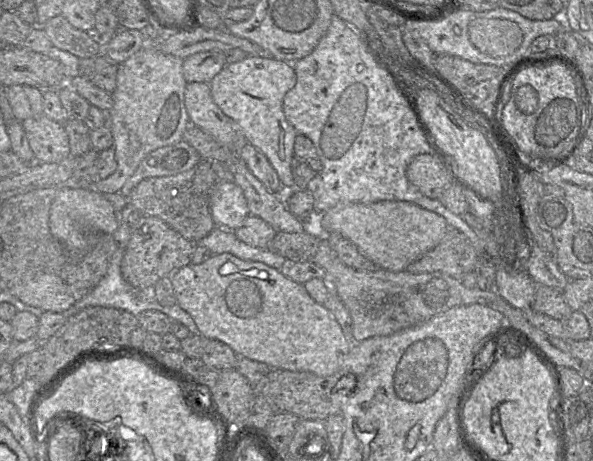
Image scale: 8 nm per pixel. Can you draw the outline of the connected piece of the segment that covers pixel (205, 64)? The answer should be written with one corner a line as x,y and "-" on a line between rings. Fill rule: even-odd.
206,51
184,60
183,74
188,83
210,83
225,67
225,51

